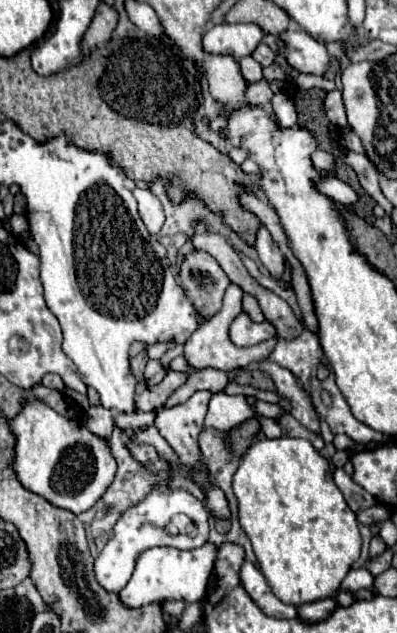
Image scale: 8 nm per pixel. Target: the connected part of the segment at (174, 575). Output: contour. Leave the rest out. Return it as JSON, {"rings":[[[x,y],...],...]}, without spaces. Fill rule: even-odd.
{"rings":[[[205,543],[199,549],[191,551],[179,551],[173,547],[153,547],[139,553],[135,561],[135,571],[129,583],[119,591],[119,599],[125,607],[137,609],[145,607],[149,603],[165,603],[165,601],[185,601],[195,603],[201,601],[205,595],[207,579],[213,569],[217,557],[217,547],[211,543]]]}

